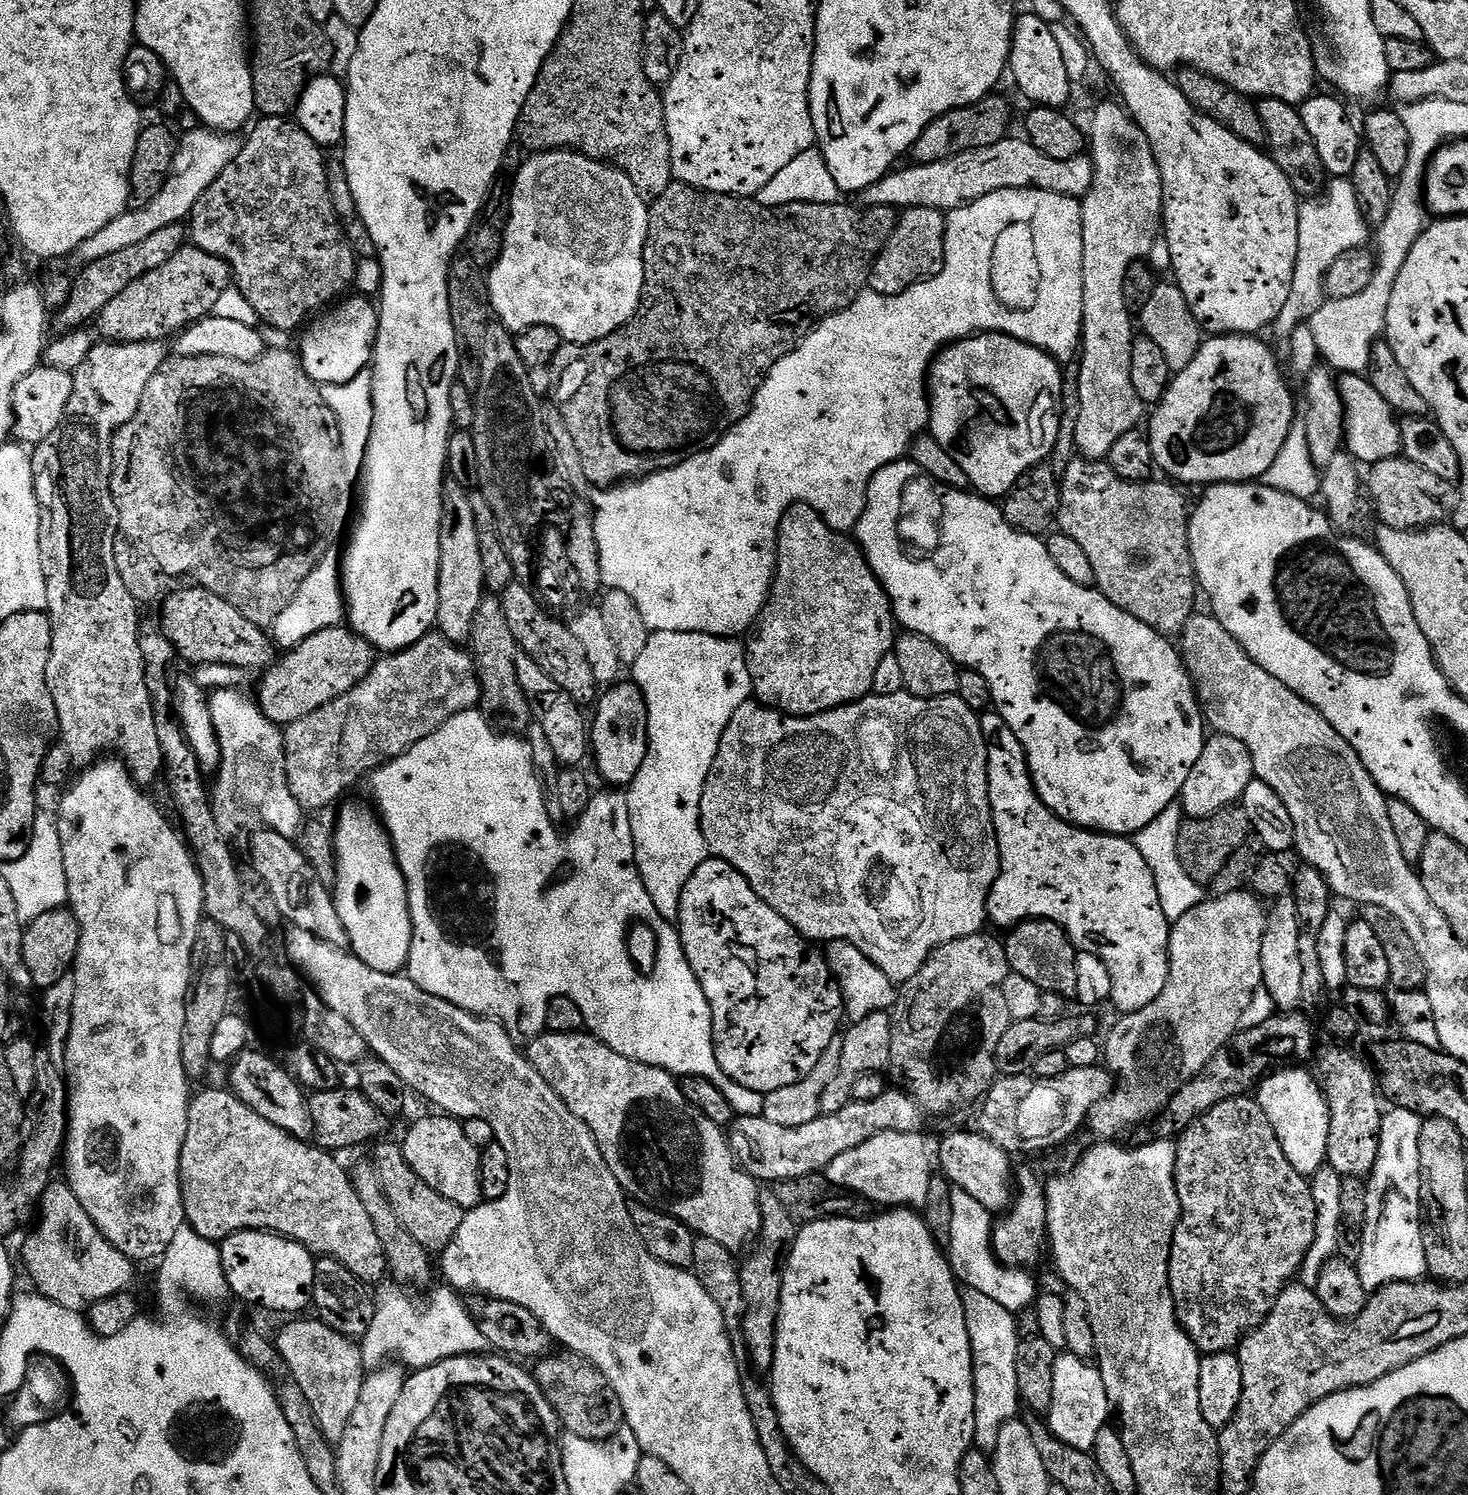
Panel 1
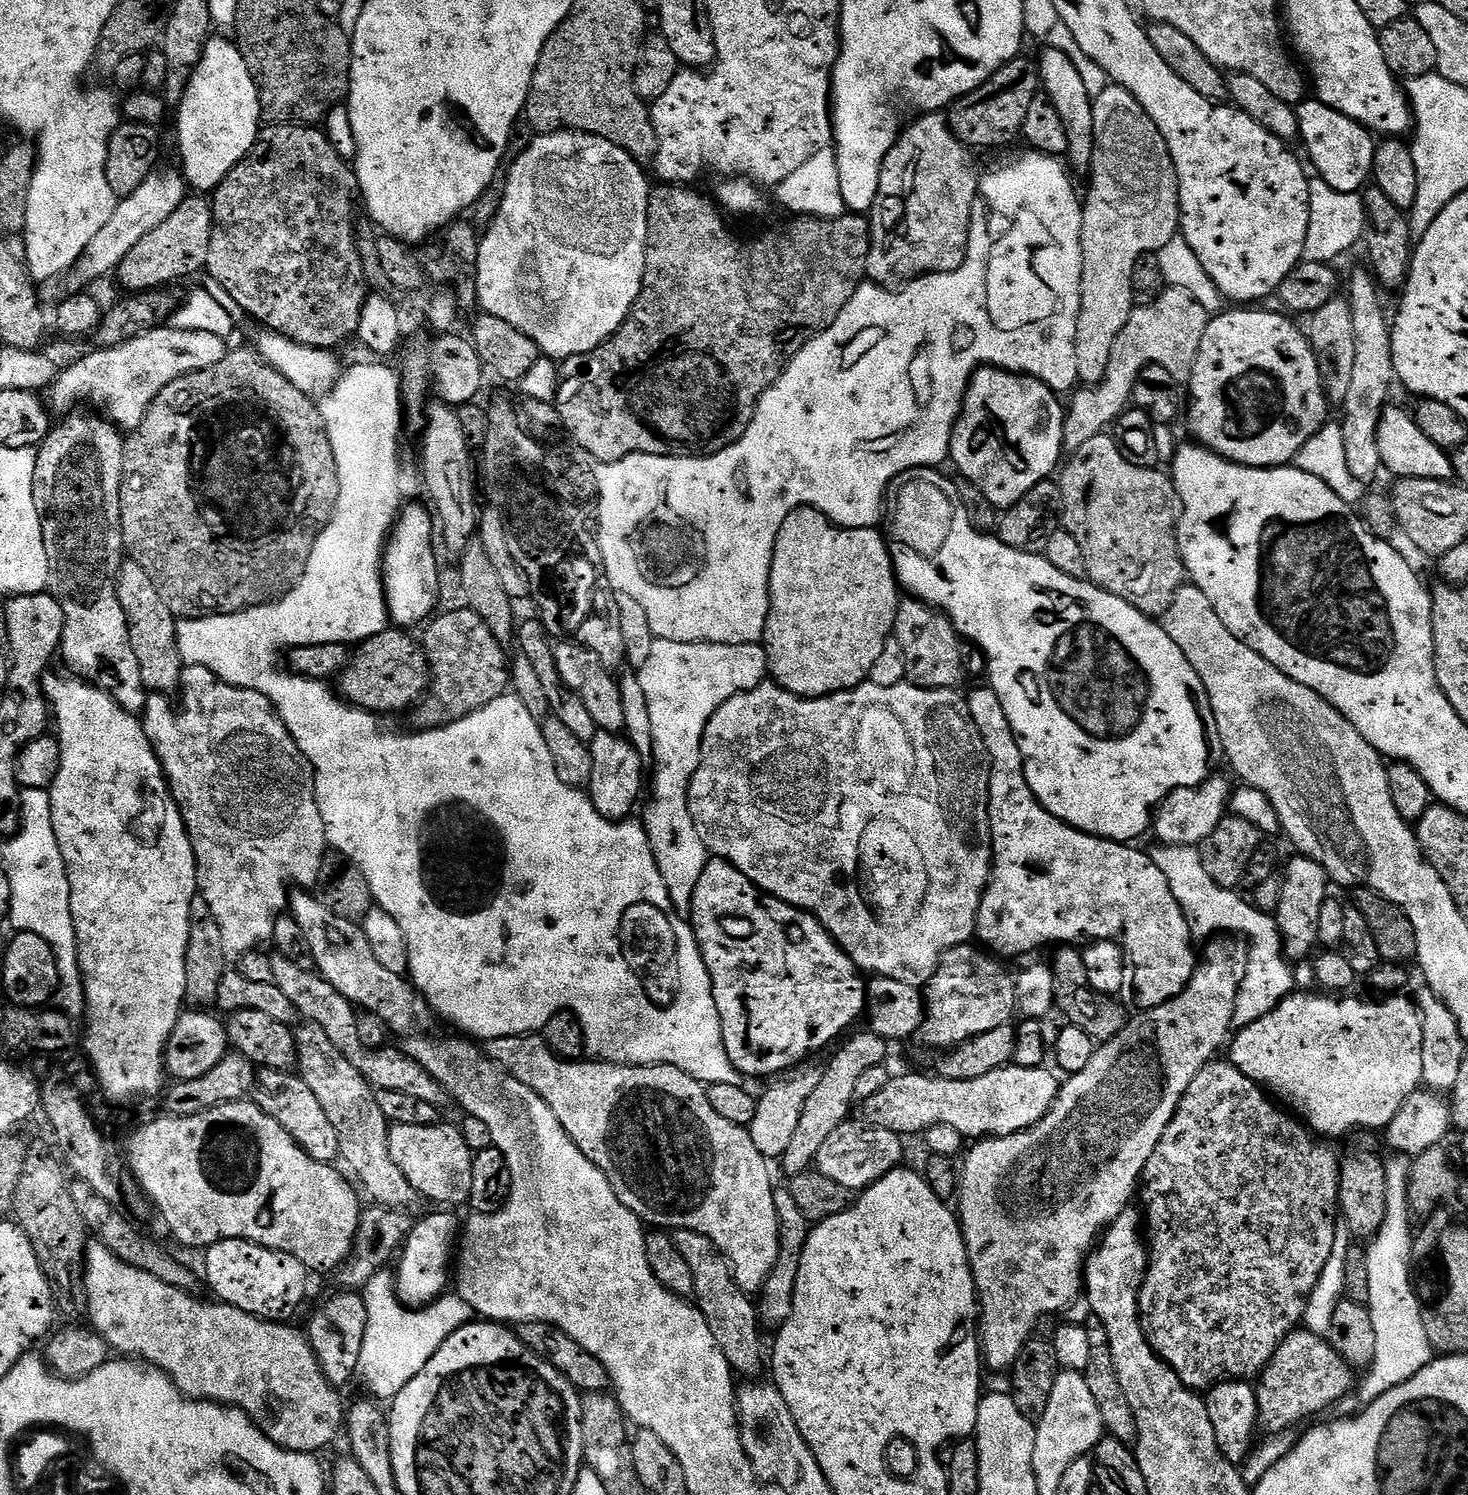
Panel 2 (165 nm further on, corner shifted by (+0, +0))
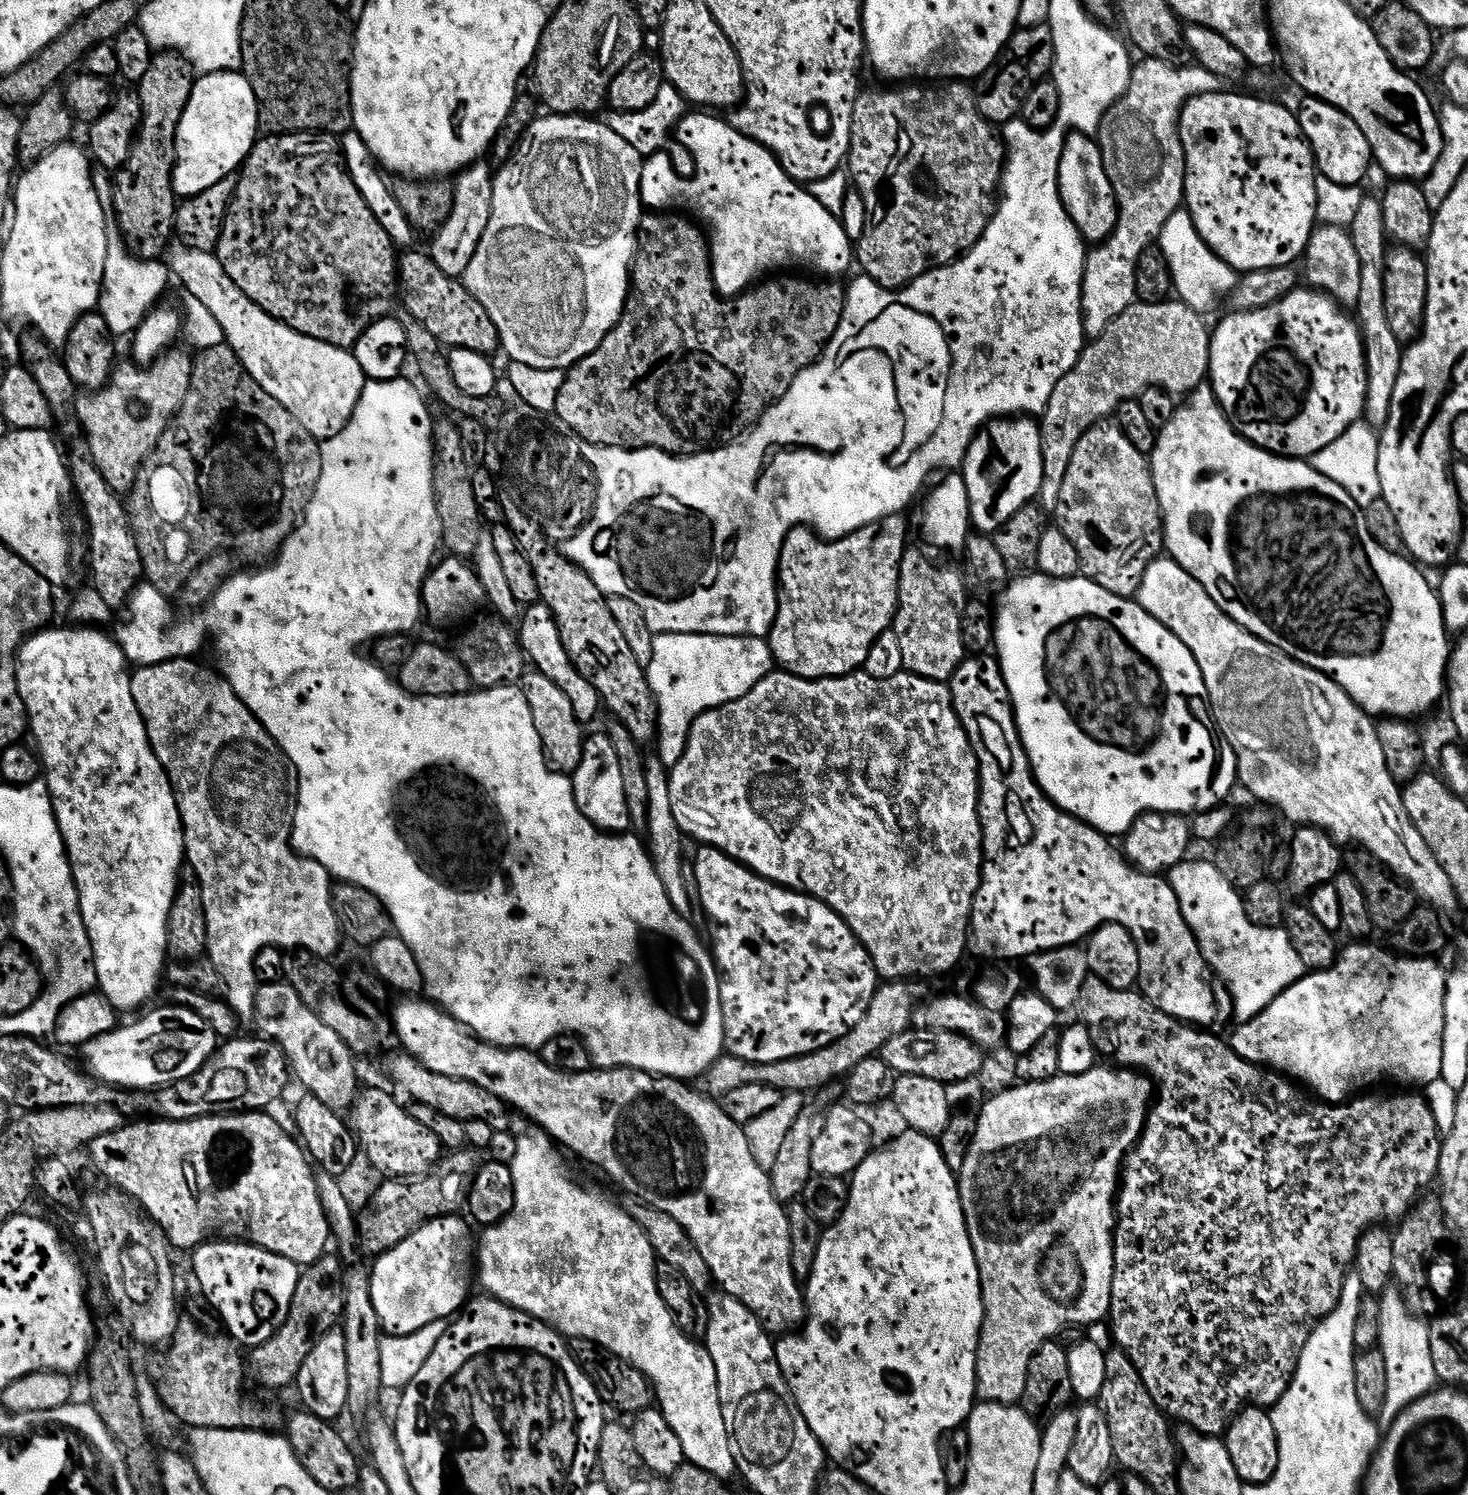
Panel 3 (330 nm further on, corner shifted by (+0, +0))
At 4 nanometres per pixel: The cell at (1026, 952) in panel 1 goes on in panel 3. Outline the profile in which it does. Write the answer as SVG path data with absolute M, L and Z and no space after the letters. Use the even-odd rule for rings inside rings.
M1101 983L1095 987L1092 1016L1083 1017L1082 1023L1088 1029L1097 1053L1101 1057L1109 1056L1113 1065L1129 1070L1143 1070L1158 1085L1158 1099L1149 1111L1148 1123L1144 1126L1140 1141L1124 1161L1116 1198L1118 1227L1114 1237L1116 1245L1110 1313L1112 1336L1118 1347L1128 1355L1130 1362L1134 1362L1146 1390L1150 1390L1150 1398L1154 1398L1165 1416L1173 1421L1181 1420L1181 1425L1204 1436L1220 1438L1243 1408L1251 1406L1268 1410L1277 1404L1282 1394L1286 1394L1310 1334L1320 1321L1331 1314L1334 1306L1338 1306L1342 1286L1356 1262L1356 1247L1360 1245L1360 1237L1367 1229L1388 1222L1384 1220L1403 1220L1421 1199L1420 1188L1428 1188L1431 1184L1433 1187L1439 1170L1442 1135L1423 1095L1364 1094L1343 1104L1321 1102L1305 1094L1281 1073L1246 1062L1232 1049L1227 1039L1219 1040L1208 1033L1211 1031L1201 1030L1168 1016L1157 1004L1149 1004L1139 991L1120 992L1117 988L1109 988Z

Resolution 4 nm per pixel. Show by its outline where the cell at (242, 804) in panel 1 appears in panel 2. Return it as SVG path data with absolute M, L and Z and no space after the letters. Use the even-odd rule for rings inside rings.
M190 664L185 667L184 673L180 676L179 696L180 709L176 712L175 706L168 701L171 699L167 695L149 695L142 713L142 723L146 730L146 738L150 738L152 749L156 752L156 757L160 759L164 777L168 780L168 788L172 792L174 802L180 808L188 837L194 846L198 895L204 899L206 906L210 906L210 914L214 914L214 922L218 922L218 930L222 930L222 950L225 957L232 961L246 955L247 952L254 951L259 944L267 945L271 941L274 934L274 922L278 917L285 915L290 904L288 884L296 884L292 886L299 886L304 890L311 889L318 878L318 870L322 870L322 862L330 845L326 838L326 826L322 822L322 814L316 802L316 773L312 771L312 766L302 754L302 750L298 750L290 730L286 730L286 726L272 709L271 702L262 694L254 690L230 686L222 682L222 678L218 678L210 670Z

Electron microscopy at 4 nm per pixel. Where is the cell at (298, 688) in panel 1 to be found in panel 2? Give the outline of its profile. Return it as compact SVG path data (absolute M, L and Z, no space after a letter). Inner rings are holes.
M389 626L377 636L361 639L360 649L351 653L351 660L338 676L339 695L364 712L404 712L408 707L409 711L428 691L430 665L421 645L408 636L407 631Z

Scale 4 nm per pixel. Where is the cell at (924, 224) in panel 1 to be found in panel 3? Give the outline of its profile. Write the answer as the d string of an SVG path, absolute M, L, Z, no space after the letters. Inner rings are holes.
M940 82L935 86L884 86L881 92L868 92L868 90L861 91L854 106L853 114L853 132L852 141L849 144L848 156L846 159L846 168L850 173L851 179L854 181L855 191L862 194L862 198L866 202L866 210L868 211L868 225L864 231L864 237L858 242L858 264L861 264L863 275L871 278L875 284L880 284L884 288L891 288L899 290L907 288L909 284L914 283L918 278L922 278L927 272L933 271L937 268L944 268L948 264L953 264L954 261L965 256L967 252L973 248L976 243L984 237L986 226L991 222L992 215L996 212L996 205L998 203L998 193L1002 188L1002 181L1004 178L1004 161L1006 159L1006 145L1002 139L1001 133L998 131L997 125L991 124L983 114L978 110L976 105L976 93L967 83L964 82Z

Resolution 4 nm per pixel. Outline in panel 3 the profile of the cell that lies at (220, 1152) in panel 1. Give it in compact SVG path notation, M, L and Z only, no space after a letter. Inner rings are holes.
M261 1110L259 1112L237 1112L222 1116L203 1116L197 1120L152 1118L149 1119L152 1120L149 1124L132 1124L132 1122L128 1122L125 1123L124 1127L114 1130L114 1134L102 1134L102 1138L98 1138L90 1145L92 1164L106 1179L111 1181L109 1182L111 1185L123 1192L127 1192L133 1201L147 1213L152 1223L159 1225L173 1249L188 1248L187 1250L195 1250L202 1244L219 1240L224 1242L247 1242L256 1244L259 1248L265 1248L268 1252L278 1254L282 1258L290 1258L290 1262L307 1266L321 1260L329 1251L328 1242L330 1246L330 1241L333 1239L332 1230L328 1225L322 1198L319 1196L314 1168L306 1155L305 1149L295 1139L292 1141L284 1133L283 1126L274 1117L268 1115L272 1114Z

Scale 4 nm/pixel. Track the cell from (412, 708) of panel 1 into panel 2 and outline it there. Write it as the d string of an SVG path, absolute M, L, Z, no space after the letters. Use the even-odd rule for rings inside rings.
M459 607L453 612L441 611L423 629L422 651L430 665L430 683L426 695L414 708L415 727L420 730L441 728L443 724L466 718L474 710L490 706L490 702L510 688L510 664L504 658L502 642L471 608Z

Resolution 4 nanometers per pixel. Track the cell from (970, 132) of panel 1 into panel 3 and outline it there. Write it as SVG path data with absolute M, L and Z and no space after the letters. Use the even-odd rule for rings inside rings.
M1047 24L1020 28L1013 32L1008 40L1008 47L1001 52L999 60L987 68L975 85L978 110L991 124L997 126L1017 119L1024 111L1024 103L1030 90L1034 90L1034 86L1038 86L1051 73L1055 57L1054 34Z

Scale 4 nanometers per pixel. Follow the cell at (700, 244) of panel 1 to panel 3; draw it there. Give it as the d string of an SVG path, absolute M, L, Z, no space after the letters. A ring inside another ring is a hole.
M656 210L651 214L645 214L640 218L640 234L638 237L638 247L636 249L636 258L632 261L632 279L630 281L630 295L628 303L624 306L624 312L620 315L620 321L616 324L616 329L609 334L602 342L602 346L598 346L598 350L594 350L594 354L590 354L586 358L582 358L574 366L576 372L573 372L569 378L569 384L563 387L563 395L560 397L560 403L556 407L563 412L565 420L572 424L573 428L580 429L583 433L583 438L586 441L602 446L603 448L656 448L659 452L669 452L672 456L697 456L699 452L712 452L715 448L727 448L729 444L735 444L737 440L741 439L749 430L756 427L756 423L760 420L761 416L777 404L783 396L790 390L790 386L794 386L794 378L798 378L798 374L802 374L802 370L806 370L810 365L816 363L820 359L820 355L828 349L828 344L834 338L834 334L838 330L838 326L842 322L842 314L844 313L844 298L846 295L845 285L840 282L833 282L831 279L824 278L815 284L812 280L799 280L796 274L788 274L785 280L776 280L780 278L768 278L763 282L757 283L755 287L746 292L741 292L739 296L725 298L720 295L720 291L716 288L716 283L712 280L712 253L710 251L710 240L707 235L691 219L685 218L680 214L665 214L663 211Z

